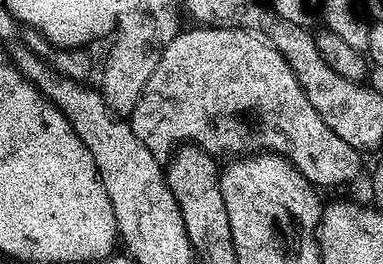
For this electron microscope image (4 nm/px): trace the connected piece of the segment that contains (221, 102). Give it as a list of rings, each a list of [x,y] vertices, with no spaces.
[[[216,26],[194,29],[184,29],[169,44],[169,48],[165,48],[153,76],[149,76],[149,80],[145,84],[133,112],[129,115],[129,121],[137,140],[141,140],[141,144],[145,144],[145,148],[149,148],[149,152],[153,152],[156,158],[160,160],[170,159],[173,151],[180,144],[201,144],[203,151],[216,160],[224,160],[223,158],[235,160],[240,156],[256,156],[264,152],[270,152],[286,158],[316,188],[339,186],[342,182],[351,182],[362,172],[364,155],[349,144],[345,144],[345,140],[341,140],[337,136],[337,132],[333,132],[333,128],[329,128],[329,124],[325,124],[325,120],[321,120],[321,116],[317,116],[317,108],[313,108],[313,104],[309,104],[301,84],[297,84],[297,76],[293,76],[289,64],[272,48],[266,38],[250,30],[230,30],[229,28],[217,28]]]

